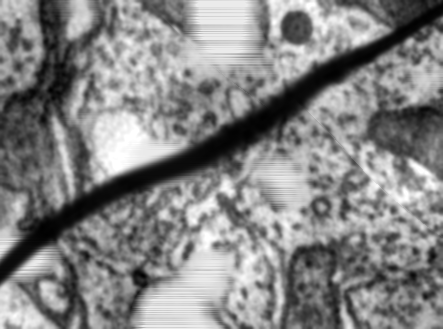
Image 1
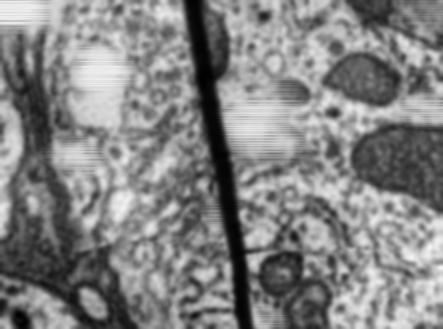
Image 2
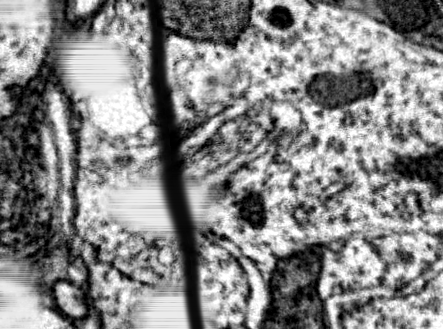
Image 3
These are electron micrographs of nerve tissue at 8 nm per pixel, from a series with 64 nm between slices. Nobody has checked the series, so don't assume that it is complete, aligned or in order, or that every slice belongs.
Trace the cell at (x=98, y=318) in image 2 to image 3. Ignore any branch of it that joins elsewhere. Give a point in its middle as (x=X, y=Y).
(x=72, y=300)

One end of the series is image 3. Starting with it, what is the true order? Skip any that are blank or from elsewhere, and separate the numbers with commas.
3, 1, 2

